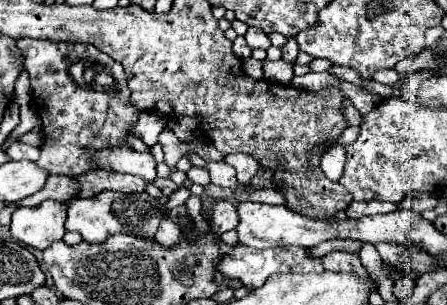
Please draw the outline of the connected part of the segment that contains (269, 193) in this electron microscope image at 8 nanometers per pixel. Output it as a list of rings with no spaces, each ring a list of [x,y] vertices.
[[[232,190],[236,200],[254,200],[254,202],[268,202],[268,204],[284,204],[284,196],[276,190],[256,190],[256,192],[238,192]]]

